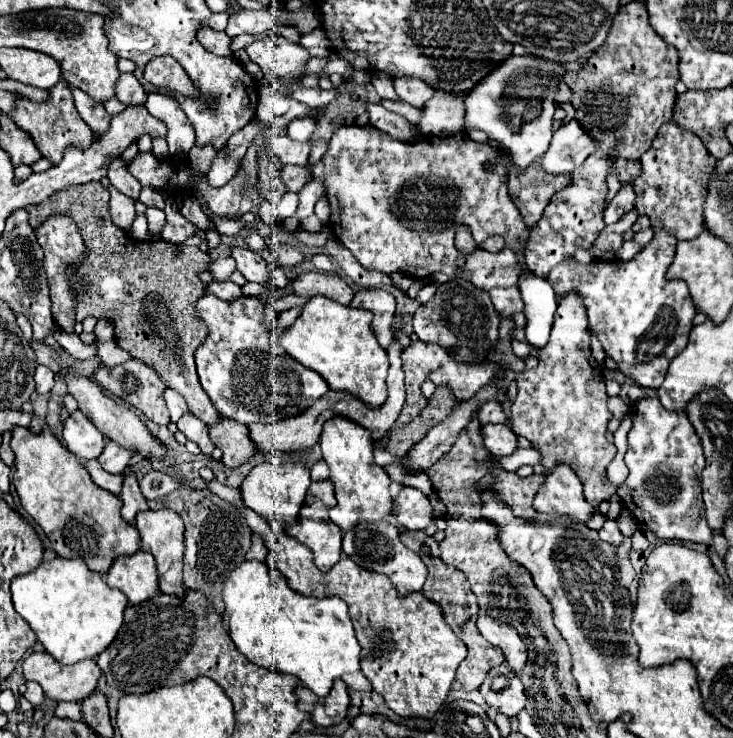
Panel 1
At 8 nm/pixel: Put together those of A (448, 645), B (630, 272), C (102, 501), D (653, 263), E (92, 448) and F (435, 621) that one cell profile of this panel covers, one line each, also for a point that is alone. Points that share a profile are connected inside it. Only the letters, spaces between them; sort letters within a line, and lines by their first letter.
A F
B D
C
E

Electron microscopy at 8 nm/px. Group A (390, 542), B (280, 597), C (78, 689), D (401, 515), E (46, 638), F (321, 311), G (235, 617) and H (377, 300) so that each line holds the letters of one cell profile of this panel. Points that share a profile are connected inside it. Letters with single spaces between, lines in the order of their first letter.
A
B G
C
D
E
F
H

